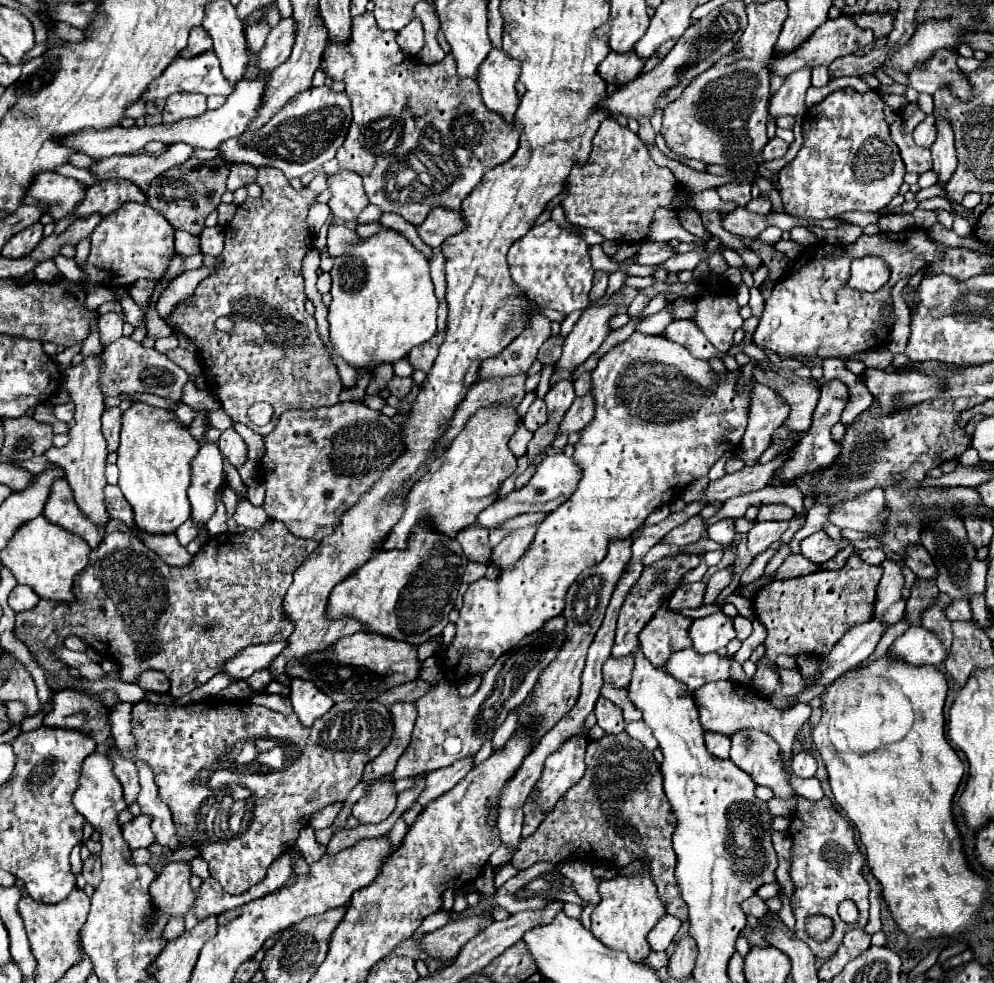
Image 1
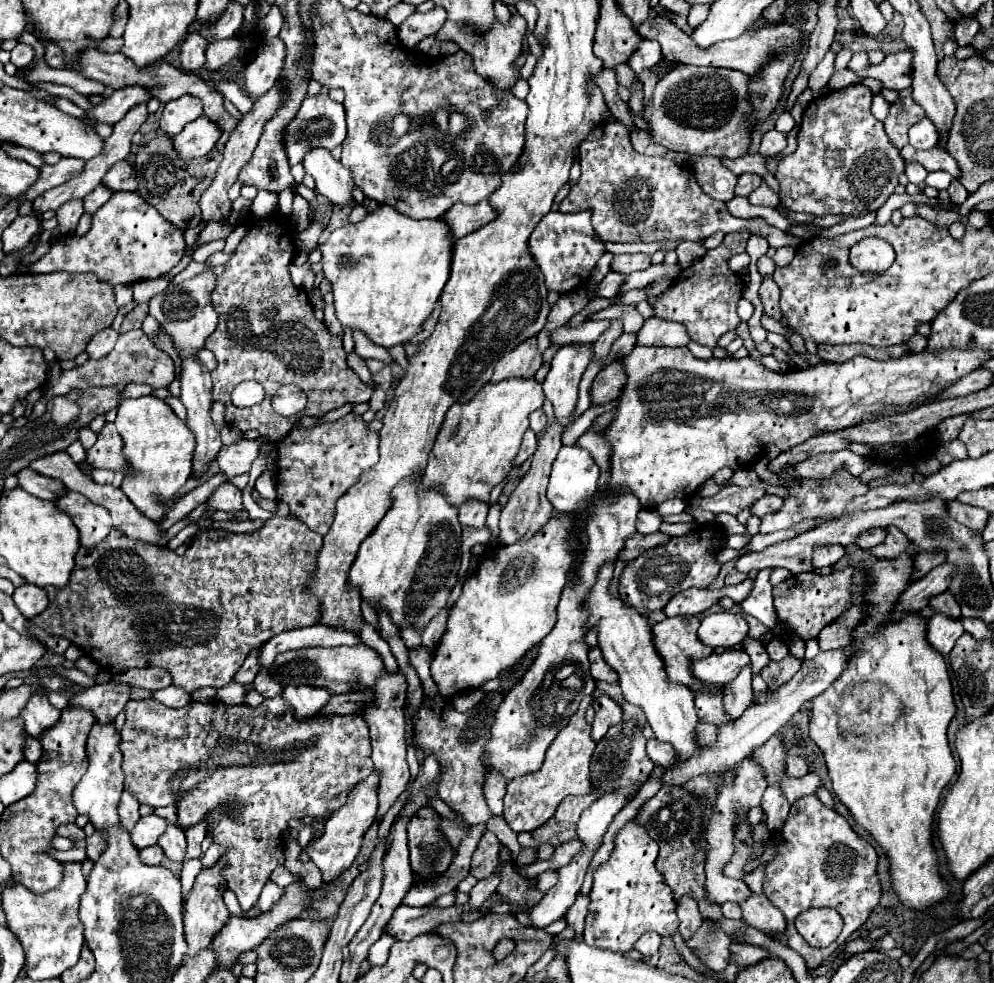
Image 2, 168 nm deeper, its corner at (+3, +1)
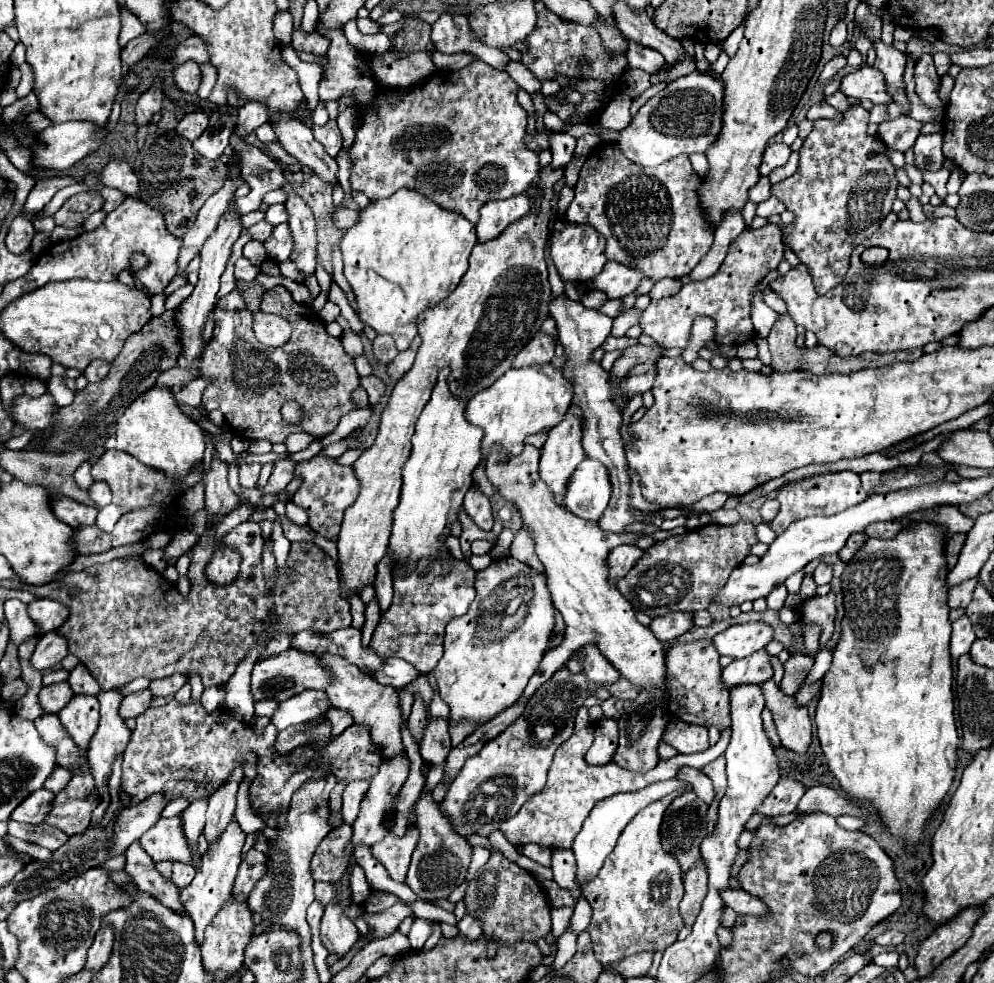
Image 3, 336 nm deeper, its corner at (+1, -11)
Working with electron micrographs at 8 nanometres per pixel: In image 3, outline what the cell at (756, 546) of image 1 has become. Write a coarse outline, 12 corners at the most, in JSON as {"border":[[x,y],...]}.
{"border":[[854,471],[786,483],[776,535],[798,519],[836,515],[868,493]]}

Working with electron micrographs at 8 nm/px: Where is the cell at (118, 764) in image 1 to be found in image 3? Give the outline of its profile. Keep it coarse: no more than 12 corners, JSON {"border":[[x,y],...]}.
{"border":[[140,843],[126,851],[136,887],[174,913],[186,909],[178,889],[154,869]]}

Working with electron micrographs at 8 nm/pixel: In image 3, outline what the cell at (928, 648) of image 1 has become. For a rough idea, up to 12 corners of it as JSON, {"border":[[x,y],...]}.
{"border":[[964,615],[952,623],[952,659],[970,651],[976,635]]}

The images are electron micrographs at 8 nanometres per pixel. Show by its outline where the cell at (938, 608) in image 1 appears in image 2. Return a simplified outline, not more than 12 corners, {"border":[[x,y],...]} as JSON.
{"border":[[948,591],[932,597],[930,607],[950,619],[960,617],[960,605]]}

